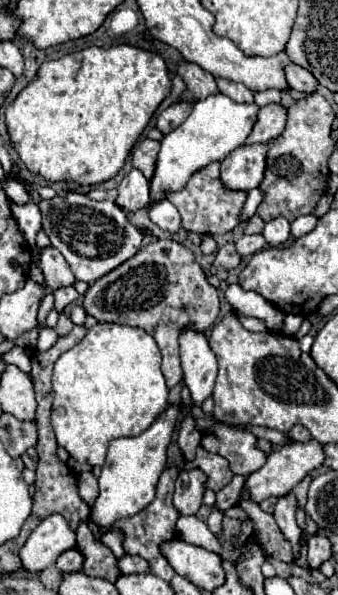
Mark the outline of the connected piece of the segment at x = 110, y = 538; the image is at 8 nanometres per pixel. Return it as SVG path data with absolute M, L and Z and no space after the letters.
M111 528L111 530L107 530L107 532L101 532L101 530L99 530L99 534L101 534L103 544L109 546L111 552L113 552L117 558L121 558L121 556L125 554L125 552L123 552L123 534L121 534L119 528Z

